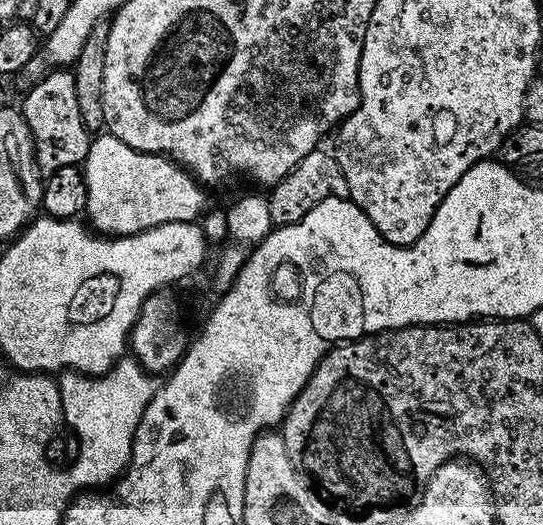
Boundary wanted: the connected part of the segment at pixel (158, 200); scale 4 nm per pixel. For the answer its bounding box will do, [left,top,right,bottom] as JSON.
[84,131,206,237]

